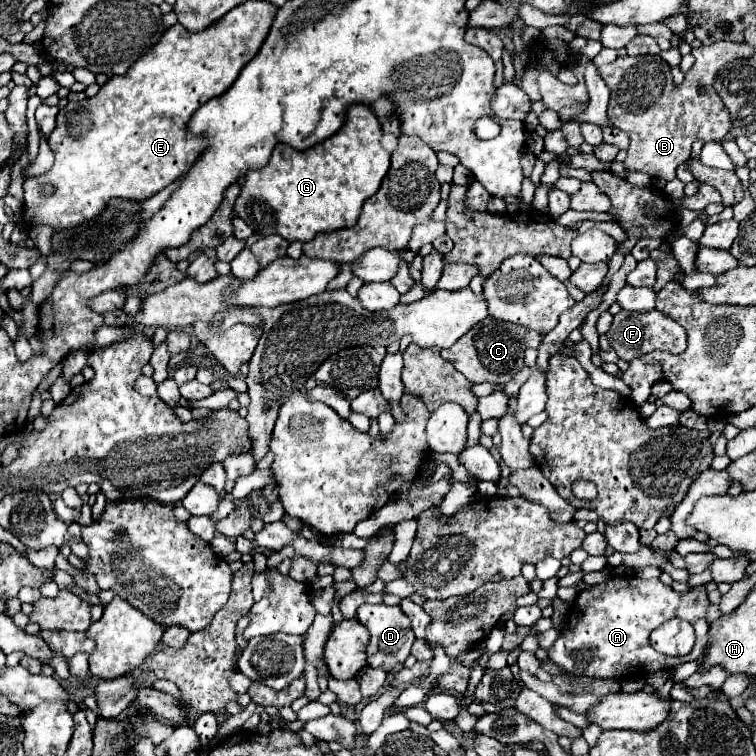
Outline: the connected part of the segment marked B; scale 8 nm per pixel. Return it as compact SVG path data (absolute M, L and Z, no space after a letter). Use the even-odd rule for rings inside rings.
M716 41L692 50L695 63L684 74L684 81L675 86L670 65L660 55L618 57L614 63L600 67L600 77L610 87L608 119L614 127L630 135L630 149L624 161L626 171L646 171L656 179L672 181L676 167L690 155L696 139L722 141L730 131L730 113L712 89L712 81L728 61L752 57L754 47L748 43Z

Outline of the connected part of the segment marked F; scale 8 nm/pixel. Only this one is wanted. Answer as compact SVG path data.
M620 311L618 315L614 315L612 327L606 331L606 337L608 337L612 349L616 351L616 355L624 361L632 361L632 359L636 359L644 353L656 351L656 349L678 355L686 347L684 327L678 325L676 321L672 321L670 317L664 317L664 313L660 313L660 311L646 311L646 313Z

